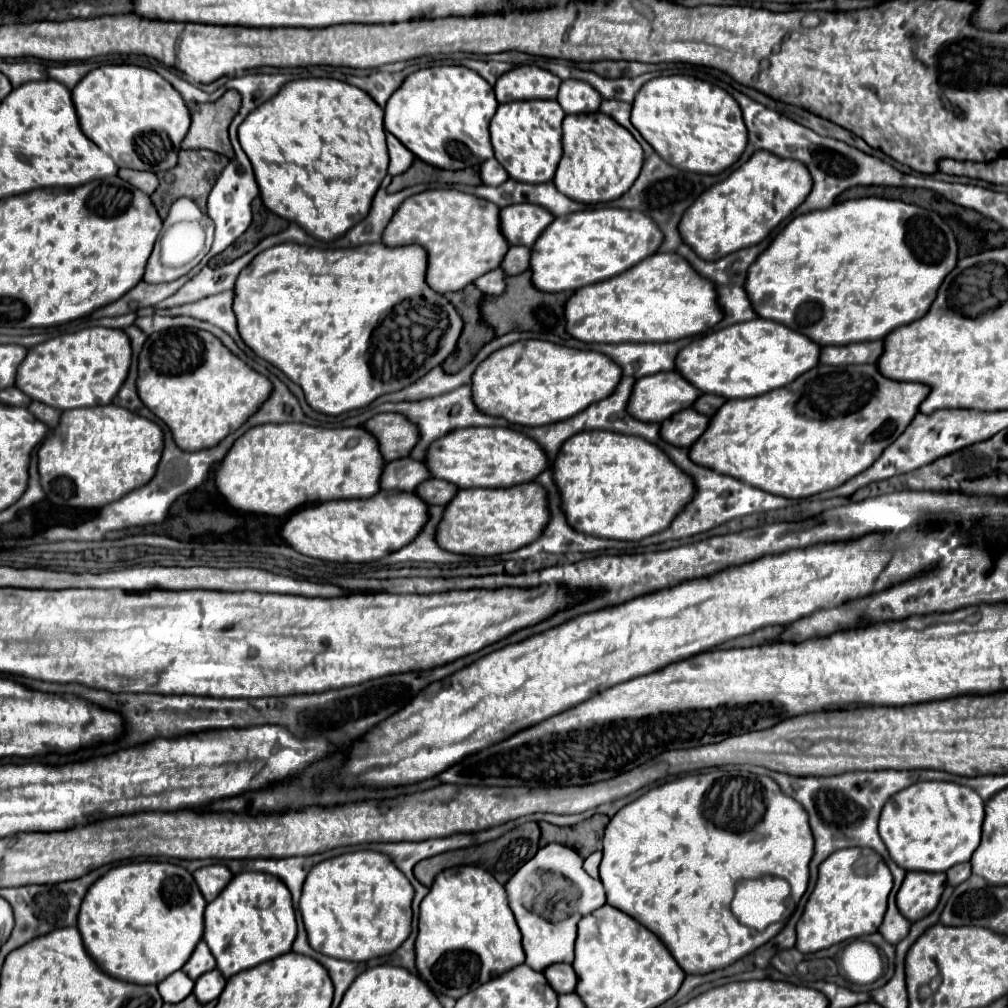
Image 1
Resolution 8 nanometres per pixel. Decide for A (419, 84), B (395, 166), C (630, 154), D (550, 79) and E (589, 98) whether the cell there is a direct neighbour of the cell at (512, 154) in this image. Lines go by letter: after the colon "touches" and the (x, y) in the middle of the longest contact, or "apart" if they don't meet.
A: touches (488, 131)
B: apart
C: touches (562, 147)
D: touches (527, 99)
E: touches (561, 106)

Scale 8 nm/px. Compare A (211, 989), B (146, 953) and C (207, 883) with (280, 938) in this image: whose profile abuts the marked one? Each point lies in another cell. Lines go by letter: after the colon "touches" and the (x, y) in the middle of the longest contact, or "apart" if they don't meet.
A: touches (221, 973)
B: touches (204, 920)
C: touches (221, 890)

